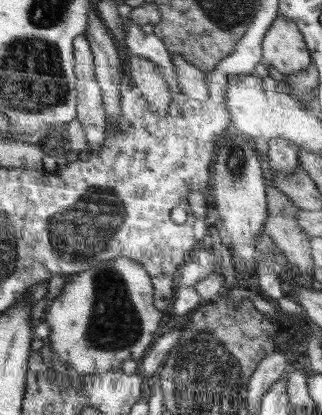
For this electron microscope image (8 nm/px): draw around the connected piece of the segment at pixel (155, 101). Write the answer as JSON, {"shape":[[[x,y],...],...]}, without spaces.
{"shape":[[[137,55],[130,56],[129,62],[131,79],[141,90],[147,104],[150,104],[151,112],[167,116],[169,106],[172,104],[172,95],[167,90],[167,82],[163,80],[159,66],[153,64],[152,60]]]}

